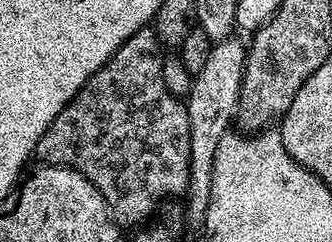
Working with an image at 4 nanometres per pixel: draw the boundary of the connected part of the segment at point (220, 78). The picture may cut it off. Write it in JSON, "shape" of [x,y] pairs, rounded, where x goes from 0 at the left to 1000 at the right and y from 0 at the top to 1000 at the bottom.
{"shape":[[[717,153],[681,157],[672,174],[651,174],[630,215],[630,248],[617,248],[617,281],[584,310],[575,347],[575,384],[557,409],[563,475],[569,479],[569,711],[575,715],[575,764],[557,806],[560,897],[587,926],[608,921],[630,860],[630,810],[636,806],[636,715],[654,645],[654,595],[690,545],[684,521],[714,471],[720,430],[720,368],[732,326],[732,277],[738,269],[738,190],[717,174]]]}

